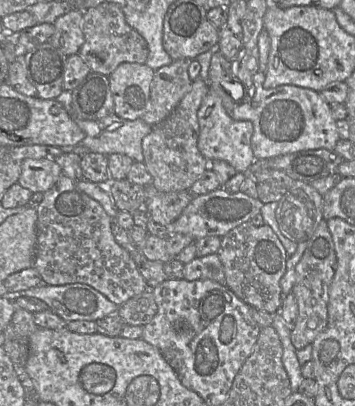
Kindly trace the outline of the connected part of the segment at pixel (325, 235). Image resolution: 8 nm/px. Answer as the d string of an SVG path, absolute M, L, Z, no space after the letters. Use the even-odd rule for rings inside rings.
M323 218L308 240L307 247L296 265L296 279L292 293L297 301L298 314L290 331L290 339L296 350L312 345L316 336L328 323L328 292L336 269L337 256L334 241L327 220Z

